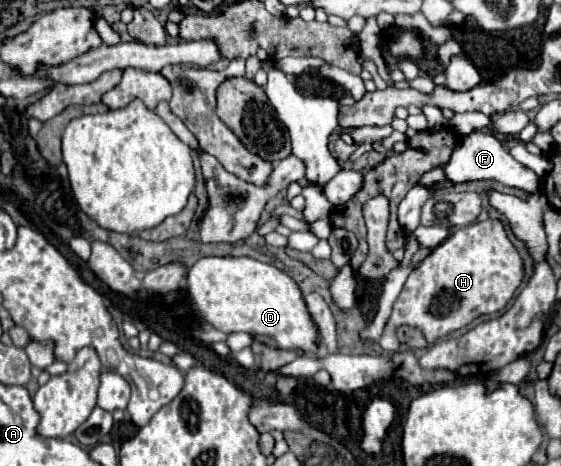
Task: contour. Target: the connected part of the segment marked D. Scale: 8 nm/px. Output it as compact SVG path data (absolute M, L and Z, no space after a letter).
M202 257L190 267L186 283L196 309L216 329L224 333L244 331L260 343L266 341L266 345L286 351L318 353L318 329L308 313L302 291L278 267L252 257Z

